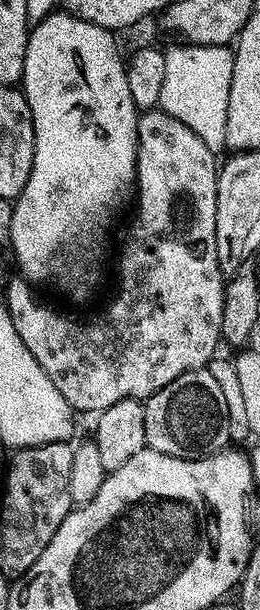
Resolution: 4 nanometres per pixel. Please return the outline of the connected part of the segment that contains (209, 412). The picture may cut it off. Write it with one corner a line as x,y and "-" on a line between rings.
209,367
180,374
180,378
168,382
168,386
146,397
144,403
146,447
160,454
200,460
223,451
231,443
228,404

